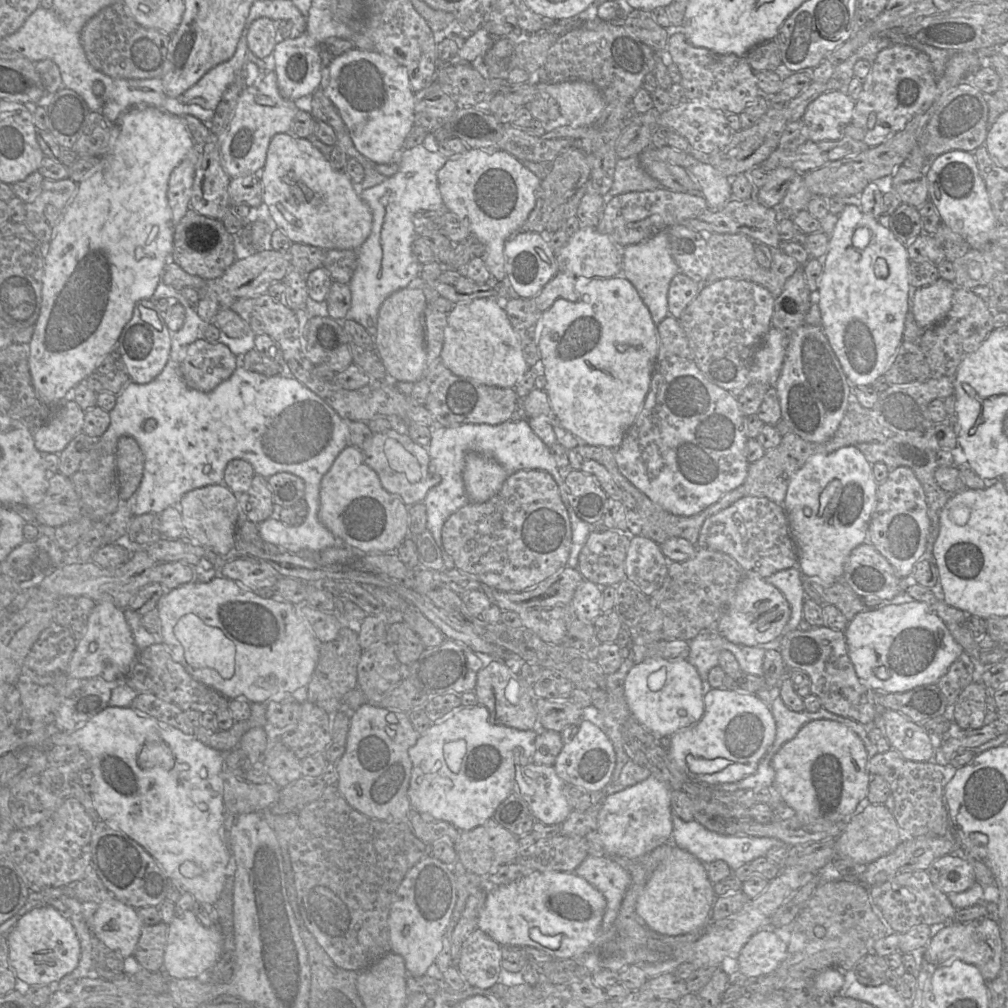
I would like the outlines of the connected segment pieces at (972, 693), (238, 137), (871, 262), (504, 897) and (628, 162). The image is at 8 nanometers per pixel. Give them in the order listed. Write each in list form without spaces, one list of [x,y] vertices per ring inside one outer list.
[[[972,681],[959,694],[952,707],[952,722],[961,729],[978,729],[985,724],[987,688]]]
[[[274,70],[269,71],[260,82],[245,86],[227,130],[218,136],[222,164],[231,179],[256,174],[264,168],[272,137],[277,133],[290,133],[297,111],[295,102],[281,95]]]
[[[848,203],[838,215],[834,231],[829,237],[828,251],[822,259],[822,278],[814,297],[821,312],[821,327],[854,387],[869,387],[882,379],[903,342],[911,287],[908,281],[910,261],[907,247],[888,228],[853,203]]]
[[[535,871],[505,885],[490,887],[478,928],[501,946],[533,947],[554,959],[582,954],[601,933],[604,896],[574,872]]]
[[[632,156],[617,159],[612,186],[603,197],[605,201],[609,201],[620,194],[652,191],[661,187],[661,184],[643,169],[638,156]]]

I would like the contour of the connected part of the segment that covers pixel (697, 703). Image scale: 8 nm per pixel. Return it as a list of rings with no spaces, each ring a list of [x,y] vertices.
[[[645,659],[631,668],[624,683],[624,695],[632,716],[655,735],[656,743],[660,737],[671,737],[699,722],[704,714],[702,689],[699,673],[688,660]]]

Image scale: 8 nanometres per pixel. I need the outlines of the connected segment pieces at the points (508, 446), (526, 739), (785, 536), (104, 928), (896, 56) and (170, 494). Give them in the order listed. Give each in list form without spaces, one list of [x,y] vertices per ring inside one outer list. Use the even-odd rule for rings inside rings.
[[[510,419],[498,425],[465,424],[451,427],[433,427],[427,450],[430,459],[429,473],[432,476],[438,476],[439,482],[427,492],[423,504],[427,512],[427,530],[432,534],[441,552],[445,569],[453,569],[455,564],[443,546],[441,531],[443,524],[450,515],[470,503],[463,480],[465,456],[470,451],[494,459],[506,470],[508,475],[519,470],[543,470],[553,477],[568,512],[572,529],[571,549],[567,566],[577,567],[579,553],[593,525],[582,521],[574,512],[568,501],[568,488],[564,480],[565,472],[558,468],[549,447],[533,432],[528,424],[528,419]]]
[[[477,704],[462,706],[419,735],[408,753],[412,762],[408,797],[412,810],[429,815],[437,821],[452,824],[460,831],[469,831],[483,825],[491,818],[498,805],[511,793],[517,766],[533,762],[535,739],[540,729],[521,731],[512,727],[498,726],[489,722],[488,709]]]
[[[742,497],[708,517],[700,530],[697,545],[698,548],[728,554],[744,572],[756,572],[764,579],[798,565],[796,546],[784,505],[765,497]]]
[[[115,897],[99,904],[90,925],[93,936],[104,944],[107,951],[119,953],[124,959],[134,957],[142,928],[143,924],[137,915],[137,910]]]
[[[893,44],[882,49],[872,62],[855,101],[852,123],[863,129],[864,143],[875,147],[903,130],[919,111],[930,108],[937,98],[937,81],[928,55],[907,45]]]
[[[160,281],[152,300],[161,298],[178,298],[184,307],[186,316],[182,328],[172,333],[172,343],[169,360],[163,371],[152,382],[138,384],[130,381],[117,395],[116,405],[109,412],[110,425],[105,433],[93,443],[100,444],[107,450],[116,452],[118,440],[130,436],[140,446],[144,457],[144,471],[139,489],[132,508],[133,515],[154,513],[159,515],[166,508],[178,506],[186,493],[208,485],[224,484],[224,472],[227,464],[234,459],[249,462],[256,475],[266,479],[279,472],[288,472],[300,477],[305,483],[304,500],[308,505],[308,513],[302,524],[298,526],[285,525],[281,520],[269,517],[258,524],[258,532],[264,542],[282,546],[291,553],[307,549],[320,552],[331,547],[346,547],[346,542],[334,535],[318,519],[320,505],[320,484],[323,476],[331,468],[338,454],[349,444],[348,425],[336,411],[323,399],[304,386],[295,378],[282,376],[265,376],[237,366],[232,376],[219,384],[210,392],[202,392],[190,388],[185,382],[181,364],[186,356],[188,346],[203,334],[207,326],[193,310],[189,301],[180,291]],[[146,420],[156,421],[155,429],[145,432],[143,425]]]

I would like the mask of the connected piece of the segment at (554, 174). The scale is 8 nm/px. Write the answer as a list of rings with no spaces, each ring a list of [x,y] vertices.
[[[575,148],[562,151],[552,162],[552,169],[549,174],[541,180],[535,207],[520,228],[520,231],[535,232],[538,234],[544,233],[546,223],[552,212],[557,207],[565,204],[589,179],[590,167],[586,155],[581,150]]]

